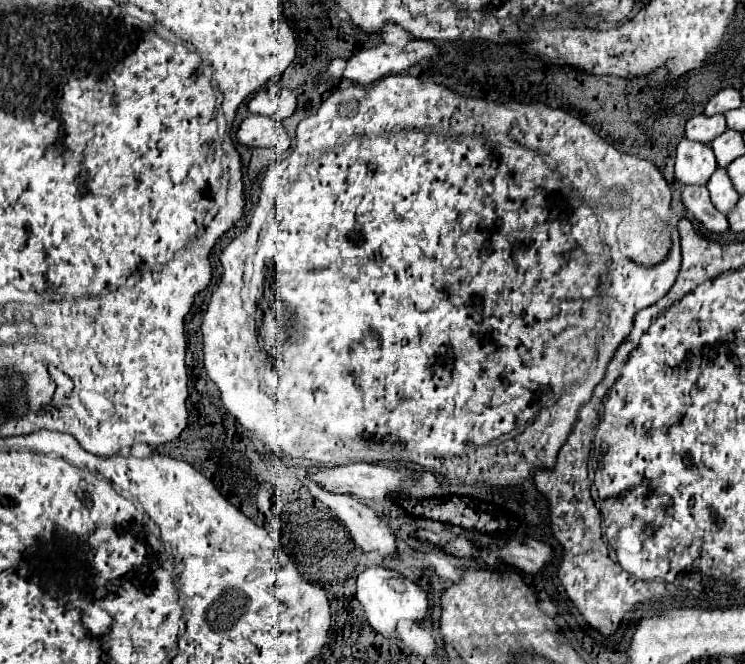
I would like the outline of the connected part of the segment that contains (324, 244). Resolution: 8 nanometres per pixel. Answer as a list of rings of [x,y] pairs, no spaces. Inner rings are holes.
[[[387,76],[371,88],[339,90],[321,104],[317,114],[299,122],[295,150],[281,164],[267,168],[249,226],[219,256],[223,278],[201,324],[207,376],[217,384],[223,406],[275,454],[301,456],[319,464],[341,460],[407,462],[449,476],[453,482],[487,482],[497,488],[521,484],[531,470],[555,466],[557,452],[575,426],[579,408],[603,380],[611,356],[631,332],[635,314],[655,304],[673,286],[681,250],[679,232],[669,222],[669,202],[671,190],[653,162],[617,152],[591,126],[565,110],[545,104],[497,104],[465,98],[411,76]],[[531,144],[543,144],[551,164],[531,150],[535,148]],[[599,212],[607,232],[601,233]],[[511,432],[511,438],[497,440]],[[409,456],[419,458],[414,462]]]

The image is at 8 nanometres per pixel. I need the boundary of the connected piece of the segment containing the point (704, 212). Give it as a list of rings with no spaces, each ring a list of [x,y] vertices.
[[[685,186],[683,188],[683,204],[687,206],[689,212],[693,212],[693,216],[711,232],[721,234],[729,230],[727,224],[727,216],[721,214],[709,200],[709,192],[705,186]]]

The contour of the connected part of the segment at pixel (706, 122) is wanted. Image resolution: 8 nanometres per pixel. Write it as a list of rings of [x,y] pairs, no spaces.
[[[715,114],[715,116],[693,116],[687,124],[685,124],[685,134],[687,138],[701,142],[701,144],[709,144],[713,142],[719,134],[723,134],[727,130],[725,126],[725,116],[723,114]]]

